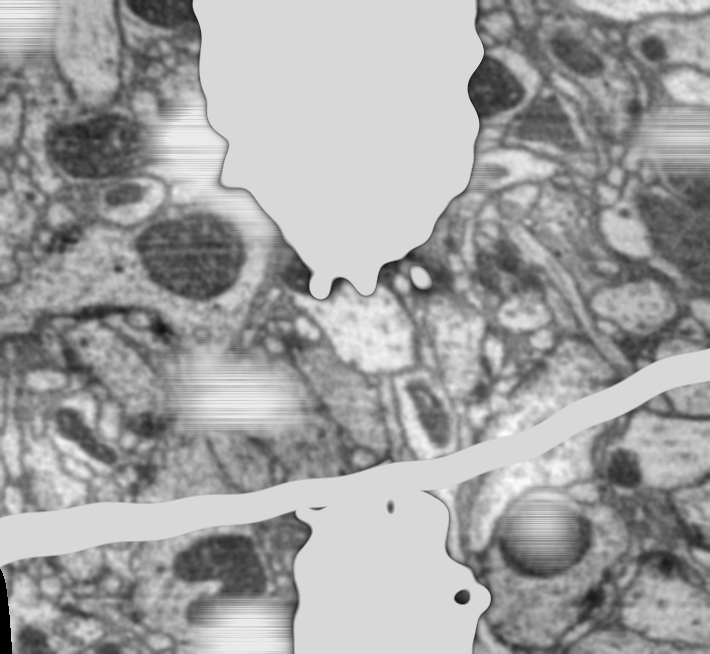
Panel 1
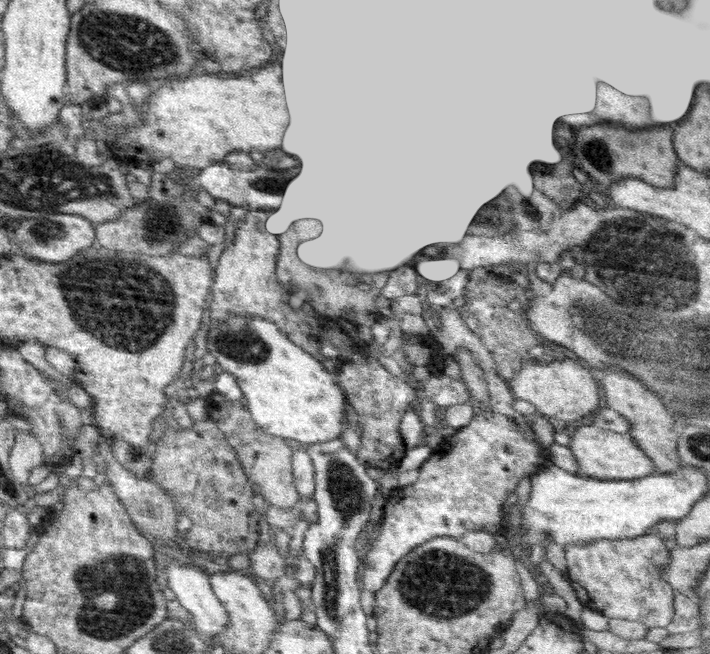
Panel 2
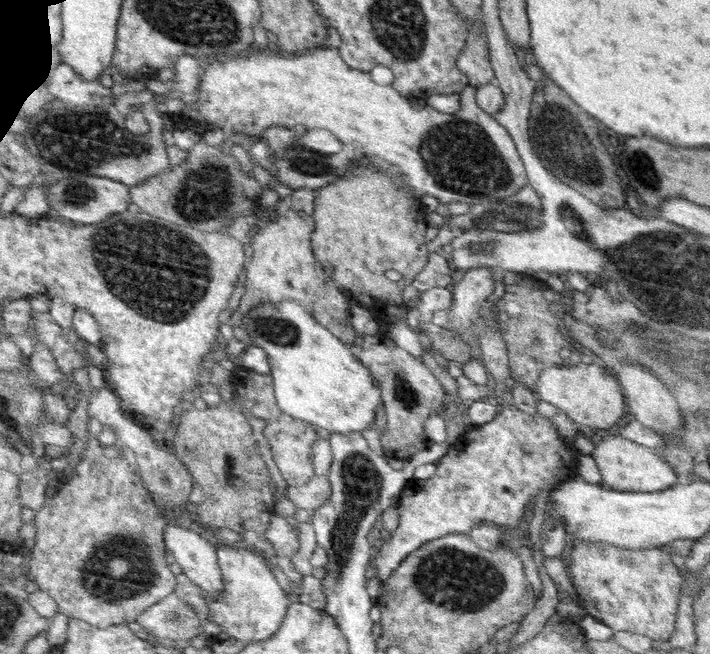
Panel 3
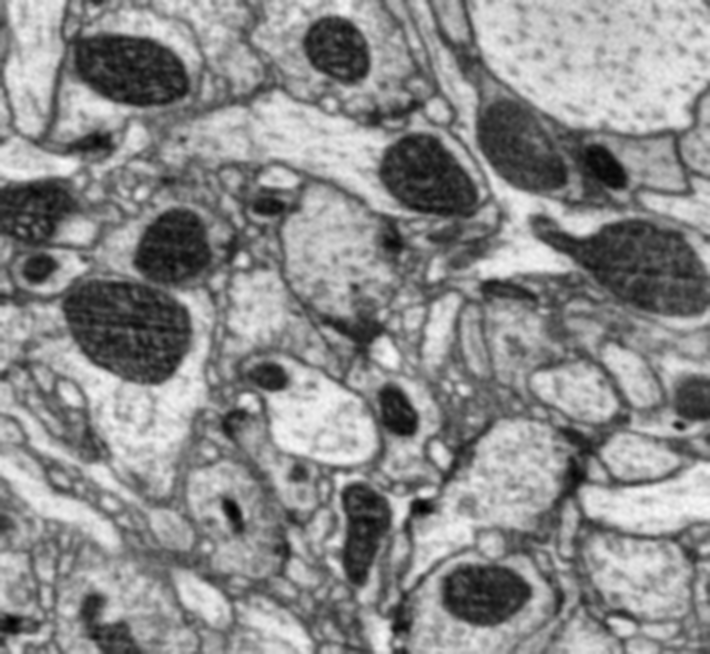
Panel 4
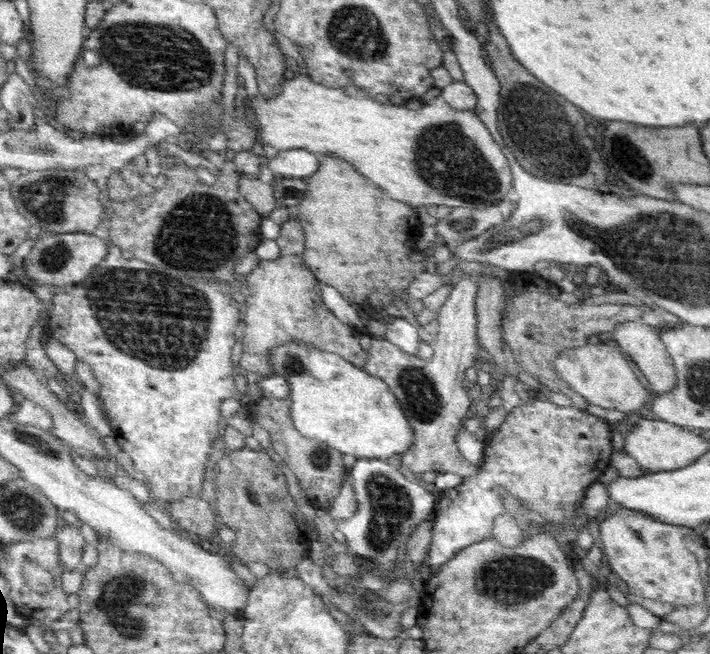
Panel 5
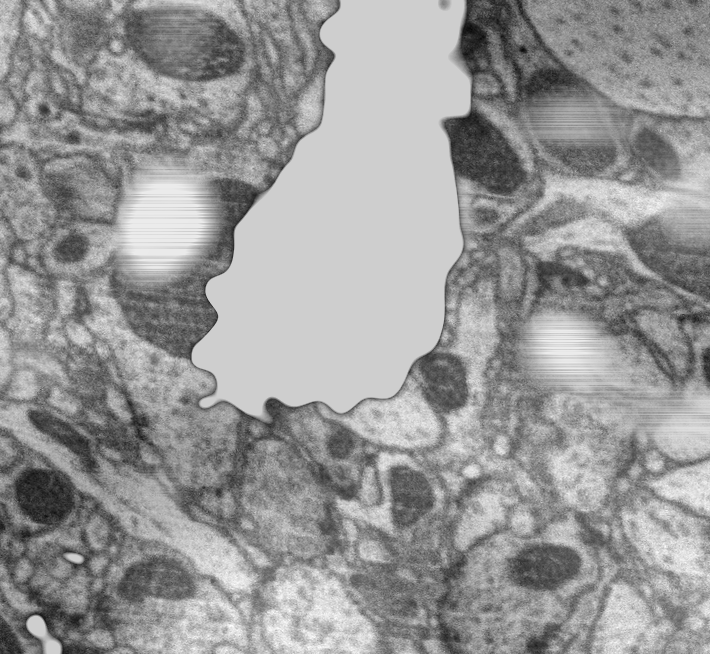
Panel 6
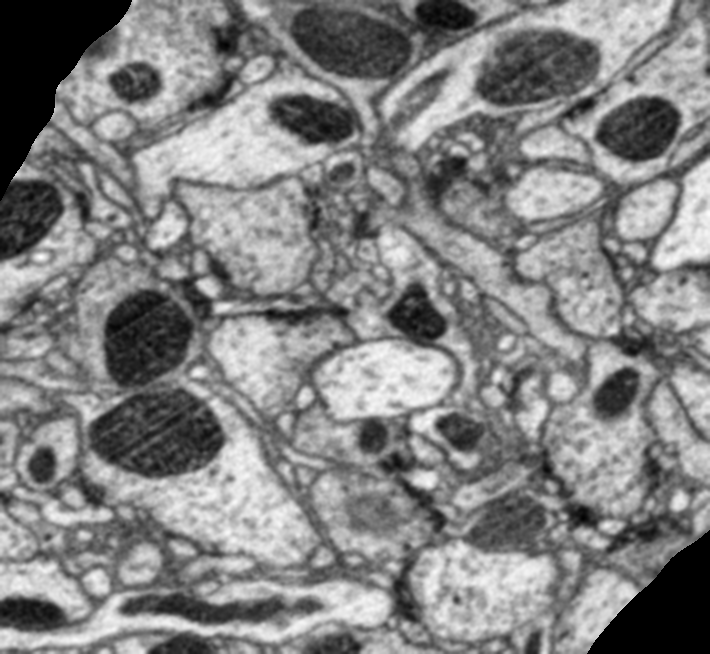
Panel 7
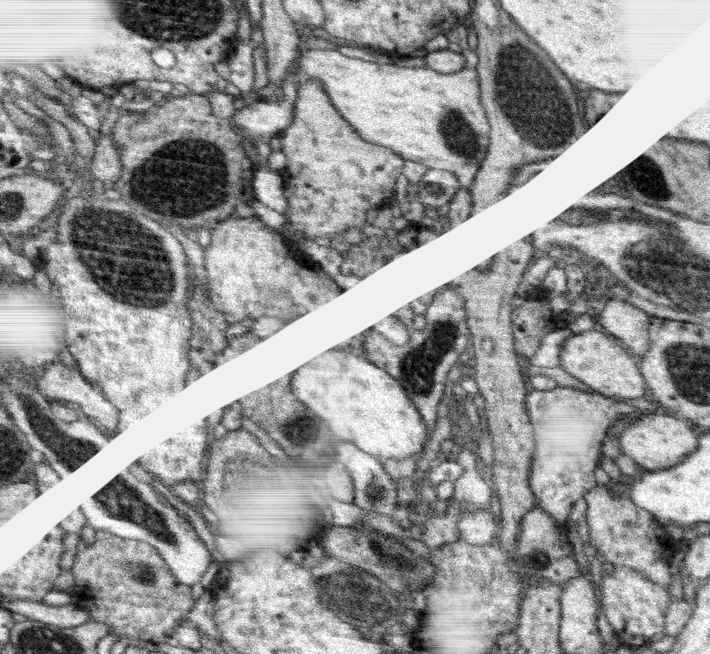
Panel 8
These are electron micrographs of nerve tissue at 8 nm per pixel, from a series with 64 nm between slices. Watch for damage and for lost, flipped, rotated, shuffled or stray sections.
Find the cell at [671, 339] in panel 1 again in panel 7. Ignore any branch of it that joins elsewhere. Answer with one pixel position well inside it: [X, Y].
[648, 208]

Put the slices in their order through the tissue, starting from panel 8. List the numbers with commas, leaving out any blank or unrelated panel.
8, 7, 6, 5, 4, 3, 2, 1

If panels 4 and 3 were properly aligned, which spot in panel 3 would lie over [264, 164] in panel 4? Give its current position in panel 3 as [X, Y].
[309, 124]

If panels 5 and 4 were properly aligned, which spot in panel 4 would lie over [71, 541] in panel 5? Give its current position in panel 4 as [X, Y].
[49, 554]

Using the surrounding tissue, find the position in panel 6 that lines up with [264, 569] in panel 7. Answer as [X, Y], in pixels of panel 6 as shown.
[170, 476]

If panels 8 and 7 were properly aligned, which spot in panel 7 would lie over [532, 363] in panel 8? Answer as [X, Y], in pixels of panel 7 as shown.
[500, 233]

